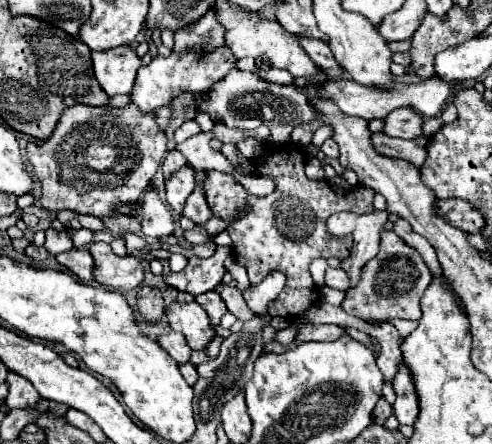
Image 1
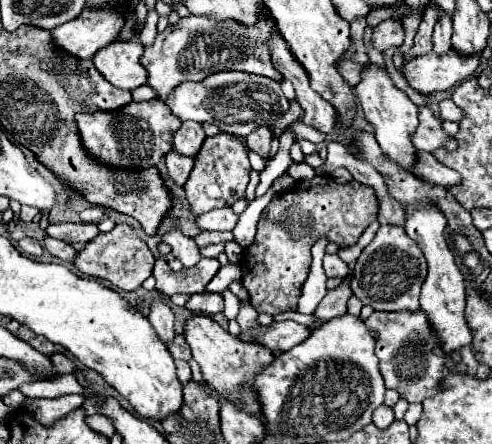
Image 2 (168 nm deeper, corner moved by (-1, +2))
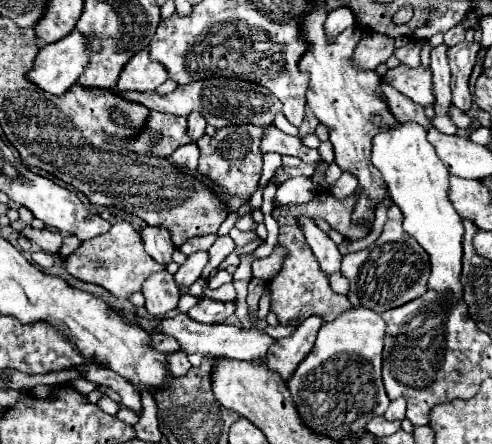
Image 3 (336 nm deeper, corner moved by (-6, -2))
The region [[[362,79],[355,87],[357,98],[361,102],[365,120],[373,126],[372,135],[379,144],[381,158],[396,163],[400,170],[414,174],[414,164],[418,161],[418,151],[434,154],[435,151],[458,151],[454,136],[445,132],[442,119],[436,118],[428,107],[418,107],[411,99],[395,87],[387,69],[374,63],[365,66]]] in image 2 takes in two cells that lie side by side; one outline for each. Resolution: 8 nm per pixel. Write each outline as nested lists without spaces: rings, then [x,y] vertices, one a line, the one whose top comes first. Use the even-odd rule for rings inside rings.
[[[369,63],[365,67],[361,82],[354,87],[365,114],[364,118],[373,126],[372,135],[375,136],[376,144],[379,144],[381,158],[387,162],[396,163],[400,170],[408,174],[414,174],[418,150],[413,144],[412,137],[419,125],[418,106],[399,87],[395,87],[387,69],[374,63]]]
[[[418,107],[419,125],[412,137],[413,144],[418,151],[434,154],[435,151],[458,151],[458,144],[454,136],[445,132],[442,119],[436,118],[428,107]]]

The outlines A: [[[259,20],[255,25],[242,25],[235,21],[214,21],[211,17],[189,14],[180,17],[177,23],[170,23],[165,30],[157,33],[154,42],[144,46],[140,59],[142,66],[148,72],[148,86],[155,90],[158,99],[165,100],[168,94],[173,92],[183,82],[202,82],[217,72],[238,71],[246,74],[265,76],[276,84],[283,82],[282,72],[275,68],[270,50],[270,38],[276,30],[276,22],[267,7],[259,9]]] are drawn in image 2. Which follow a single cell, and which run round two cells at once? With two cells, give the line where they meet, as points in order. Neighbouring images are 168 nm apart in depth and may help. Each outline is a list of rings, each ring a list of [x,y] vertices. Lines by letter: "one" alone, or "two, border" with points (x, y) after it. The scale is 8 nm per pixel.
A: one

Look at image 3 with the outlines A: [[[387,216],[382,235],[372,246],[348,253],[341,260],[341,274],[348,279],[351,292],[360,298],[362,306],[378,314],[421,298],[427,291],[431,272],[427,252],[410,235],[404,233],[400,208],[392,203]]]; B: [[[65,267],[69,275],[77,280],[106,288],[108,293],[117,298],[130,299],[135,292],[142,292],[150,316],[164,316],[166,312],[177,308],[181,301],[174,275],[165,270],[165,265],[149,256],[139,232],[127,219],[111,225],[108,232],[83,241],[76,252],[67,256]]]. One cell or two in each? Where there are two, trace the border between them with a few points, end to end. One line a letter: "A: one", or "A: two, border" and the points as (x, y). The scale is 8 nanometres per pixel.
A: one
B: two, border (164, 269), (153, 272), (143, 282), (140, 288), (141, 291)

